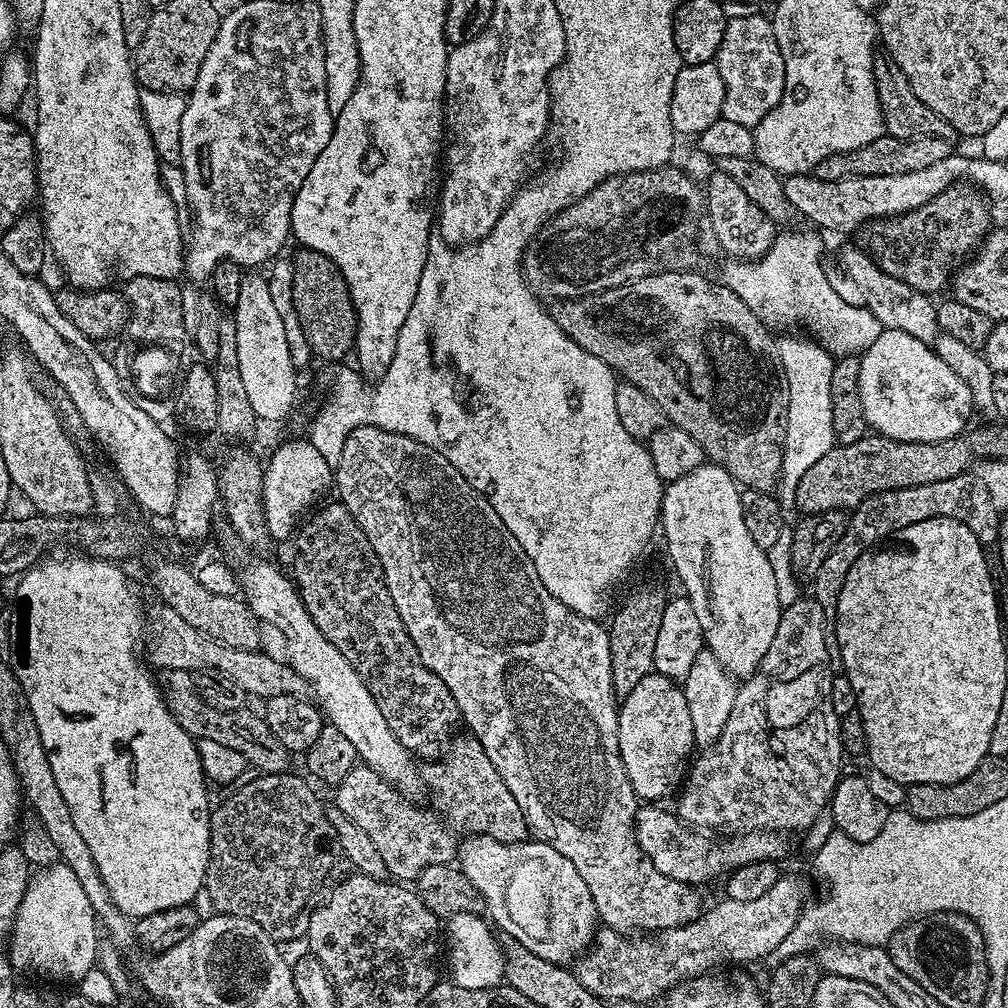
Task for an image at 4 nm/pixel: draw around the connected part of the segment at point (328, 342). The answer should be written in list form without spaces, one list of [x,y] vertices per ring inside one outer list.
[[[300,248],[297,253],[291,257],[294,266],[292,297],[302,334],[306,334],[306,342],[310,342],[313,357],[320,359],[321,356],[329,362],[343,361],[343,356],[347,352],[349,355],[356,346],[356,311],[346,278],[342,278],[338,266],[326,258],[326,254],[309,248]]]

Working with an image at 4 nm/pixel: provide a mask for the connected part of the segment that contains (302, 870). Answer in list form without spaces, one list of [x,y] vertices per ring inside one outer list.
[[[291,771],[287,772],[265,772],[263,774],[253,775],[253,780],[249,784],[241,783],[237,792],[232,792],[220,805],[213,807],[210,812],[210,854],[208,855],[208,869],[204,879],[204,888],[206,896],[212,899],[212,904],[217,913],[225,916],[237,916],[238,918],[250,918],[262,926],[278,942],[285,942],[296,931],[301,931],[302,926],[307,925],[314,909],[320,907],[328,901],[328,896],[332,890],[340,885],[349,871],[350,865],[348,859],[344,857],[342,845],[338,840],[338,834],[335,833],[334,826],[327,821],[325,812],[326,804],[316,797],[316,792],[300,776],[292,776]]]

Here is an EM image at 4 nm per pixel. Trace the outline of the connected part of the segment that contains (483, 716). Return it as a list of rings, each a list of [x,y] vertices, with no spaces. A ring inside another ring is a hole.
[[[361,424],[346,438],[338,464],[334,467],[334,488],[340,491],[339,503],[348,507],[348,513],[358,522],[362,534],[370,542],[374,554],[384,571],[384,585],[390,590],[390,598],[422,658],[422,662],[442,682],[446,682],[446,690],[454,694],[454,702],[458,702],[463,723],[468,724],[467,731],[482,742],[482,750],[486,750],[486,758],[494,762],[494,770],[502,774],[502,782],[506,782],[510,794],[514,794],[514,802],[522,810],[524,820],[528,823],[529,833],[542,844],[554,846],[562,858],[570,858],[578,874],[586,882],[590,890],[590,898],[594,898],[596,914],[601,925],[625,934],[657,934],[667,928],[681,927],[694,922],[702,913],[700,896],[691,884],[683,884],[674,878],[666,878],[646,858],[636,840],[636,810],[638,797],[630,778],[626,774],[626,766],[620,757],[618,746],[618,726],[620,714],[618,697],[614,690],[614,678],[610,678],[610,638],[608,629],[600,620],[591,620],[585,616],[574,614],[546,586],[542,586],[542,578],[534,566],[528,552],[518,546],[514,534],[504,529],[498,514],[488,507],[488,497],[480,495],[472,489],[471,483],[463,480],[458,470],[446,462],[438,450],[418,442],[408,435],[394,434],[385,428],[375,428],[372,424]]]

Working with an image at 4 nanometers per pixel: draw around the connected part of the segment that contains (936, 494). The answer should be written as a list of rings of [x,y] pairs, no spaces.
[[[965,474],[958,478],[946,478],[946,482],[929,482],[926,486],[910,486],[902,490],[886,490],[866,498],[851,513],[842,538],[830,550],[826,562],[822,562],[822,570],[814,577],[816,584],[811,595],[820,603],[825,617],[835,617],[838,606],[838,594],[842,594],[842,582],[846,582],[846,574],[850,574],[850,566],[858,562],[858,558],[868,549],[877,547],[881,542],[894,535],[906,526],[914,526],[914,522],[922,522],[926,518],[945,516],[962,522],[985,546],[995,545],[1000,539],[1001,511],[994,506],[990,493],[975,475]]]

